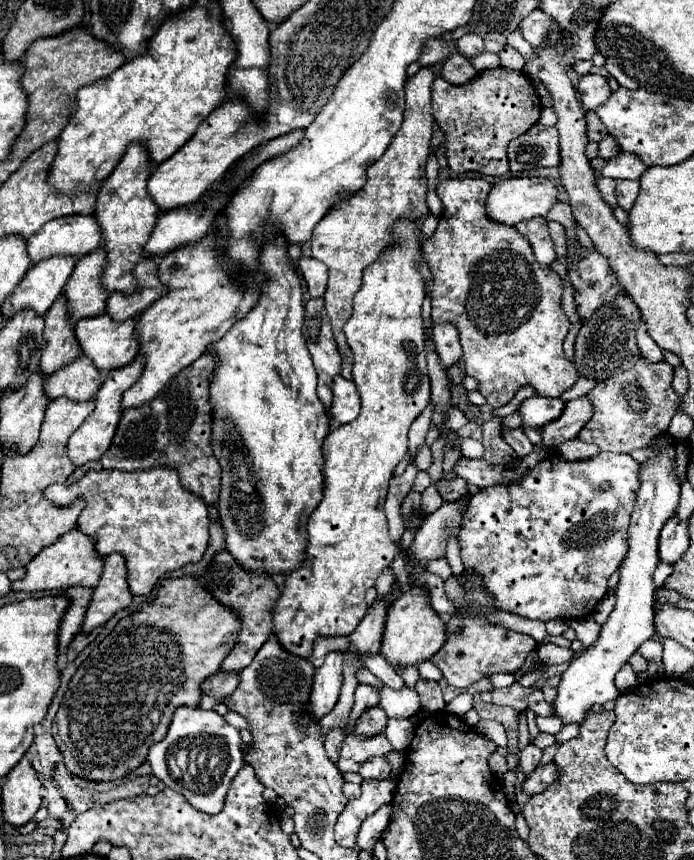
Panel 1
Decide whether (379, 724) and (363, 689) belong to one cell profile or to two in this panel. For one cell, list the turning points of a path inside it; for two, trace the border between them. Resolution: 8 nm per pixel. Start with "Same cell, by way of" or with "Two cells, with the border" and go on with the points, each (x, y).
Two cells, with the border (355, 726), (361, 713), (364, 713), (368, 708), (379, 705)

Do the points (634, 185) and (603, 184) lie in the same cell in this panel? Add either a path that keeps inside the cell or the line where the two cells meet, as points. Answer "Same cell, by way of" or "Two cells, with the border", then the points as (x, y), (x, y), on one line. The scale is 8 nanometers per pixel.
Two cells, with the border (617, 180), (615, 193), (618, 201), (618, 207)

